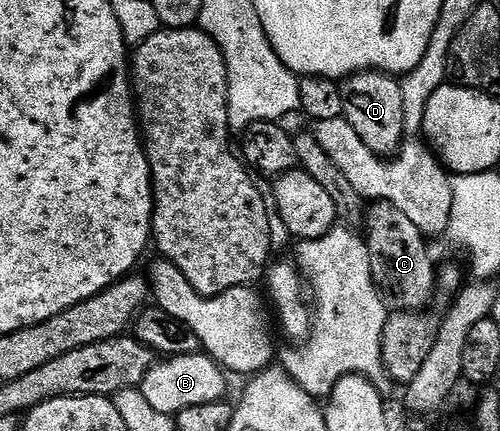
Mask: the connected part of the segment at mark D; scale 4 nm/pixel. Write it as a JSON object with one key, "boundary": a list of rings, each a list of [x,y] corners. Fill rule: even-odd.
{"boundary":[[[356,72],[341,81],[342,97],[344,98],[344,119],[356,134],[360,134],[360,142],[368,146],[378,156],[393,157],[407,139],[408,133],[404,126],[404,94],[401,83],[388,72]]]}

